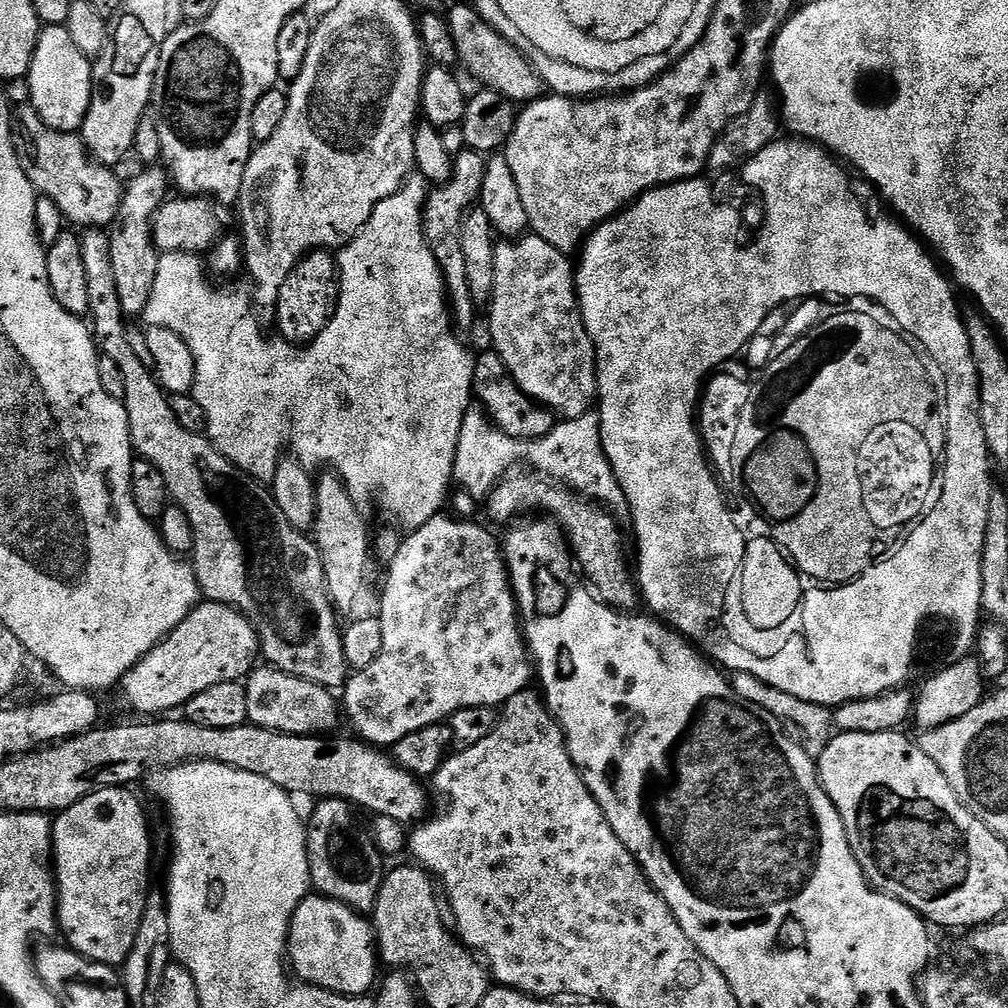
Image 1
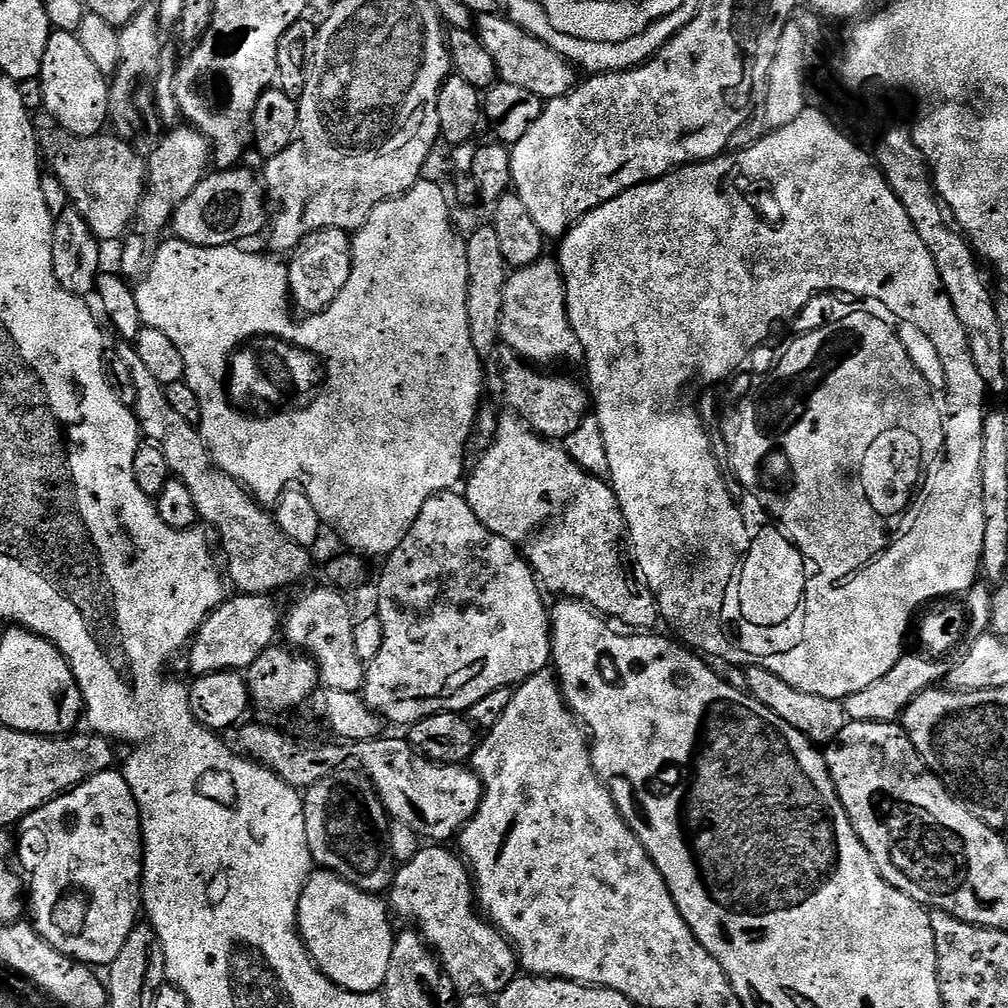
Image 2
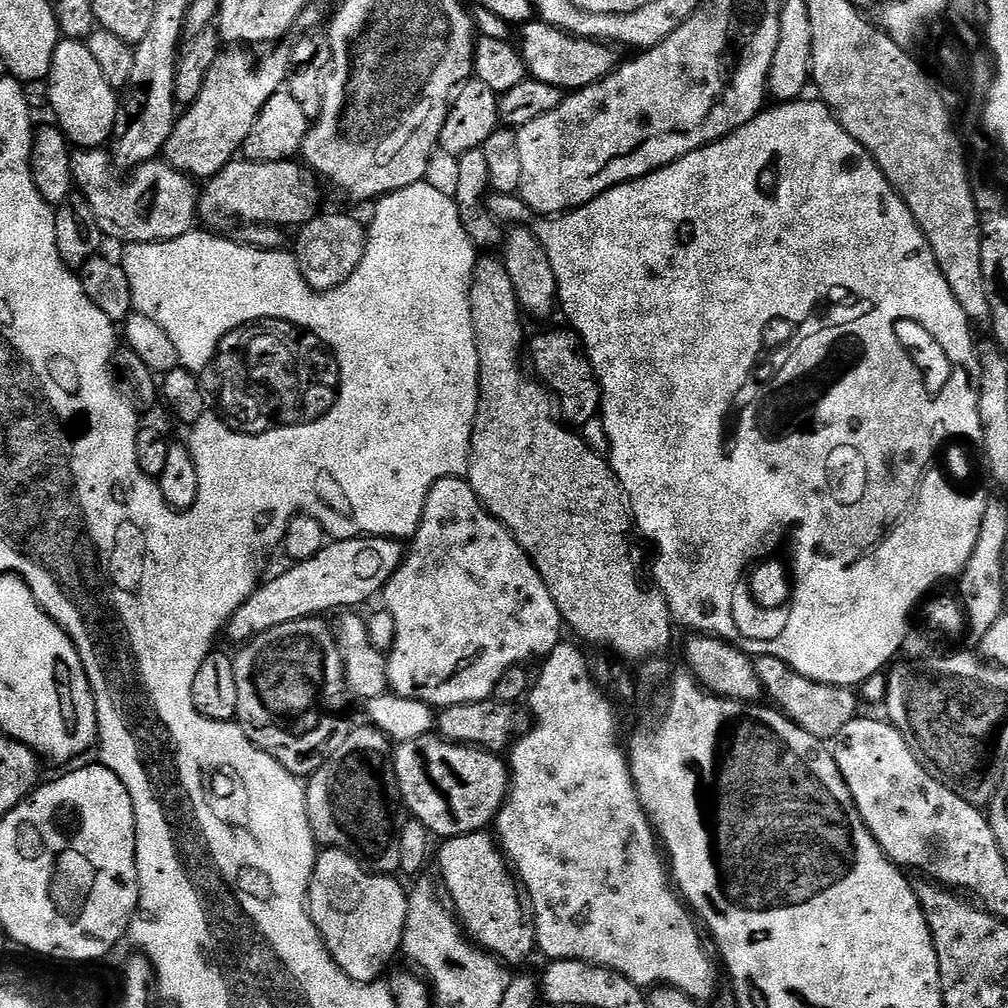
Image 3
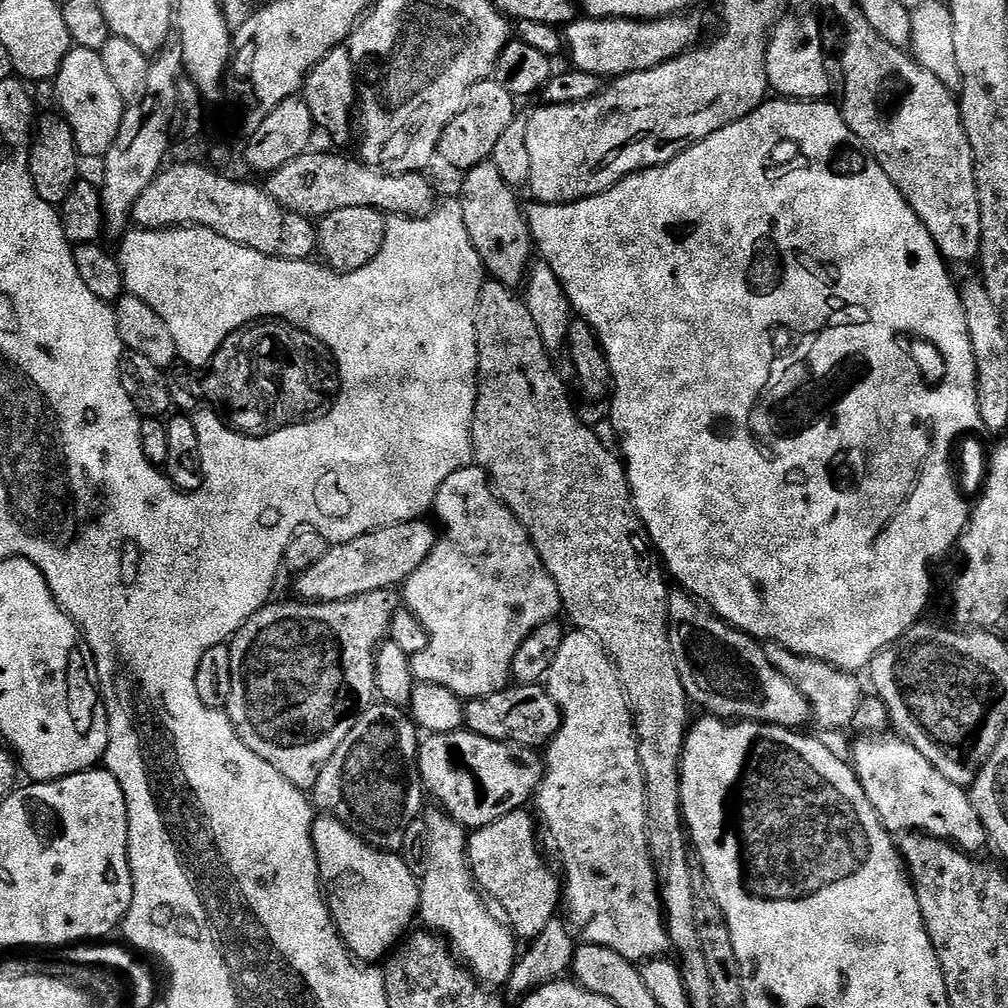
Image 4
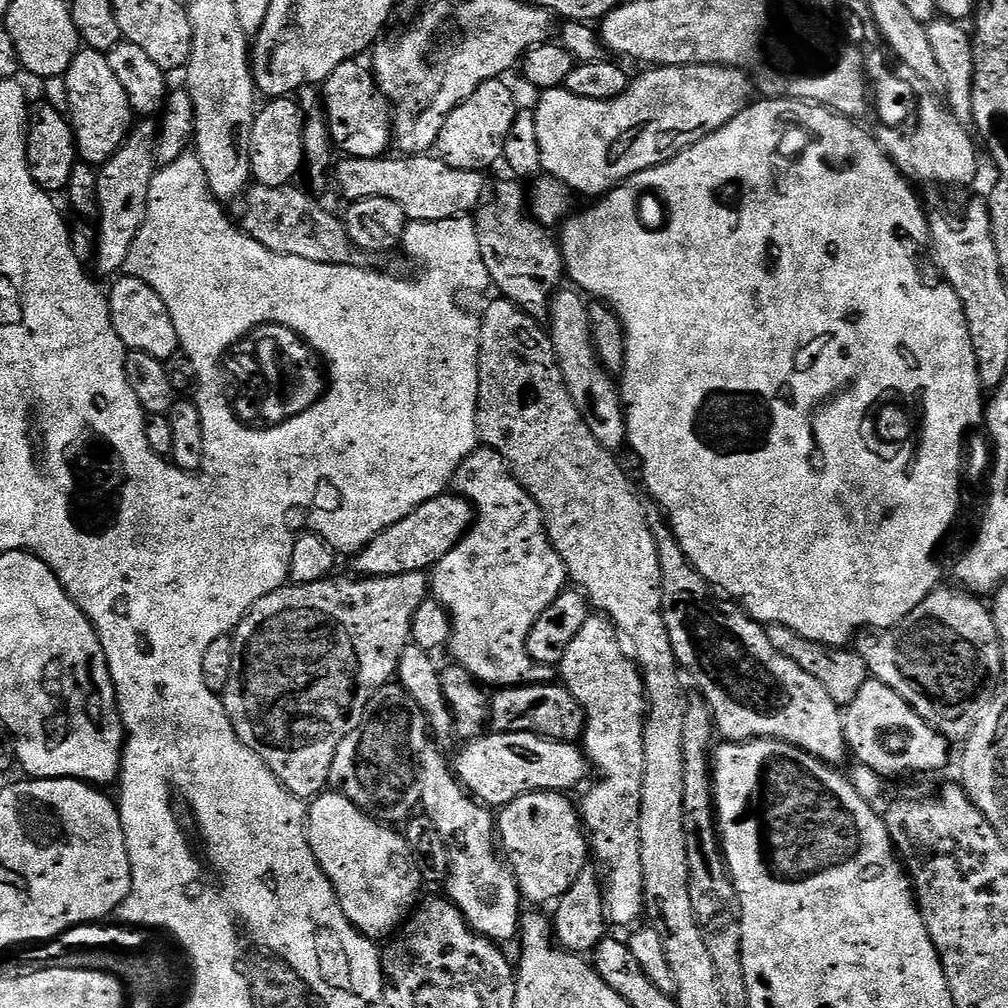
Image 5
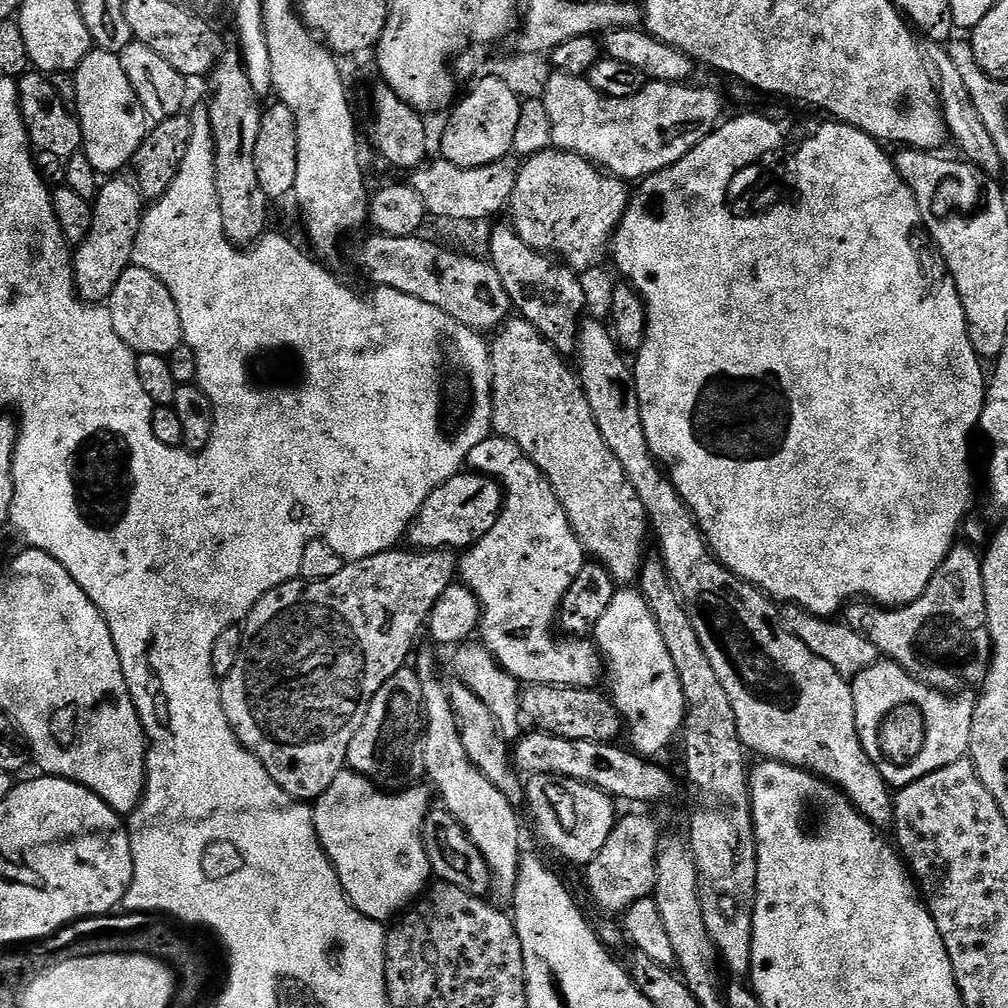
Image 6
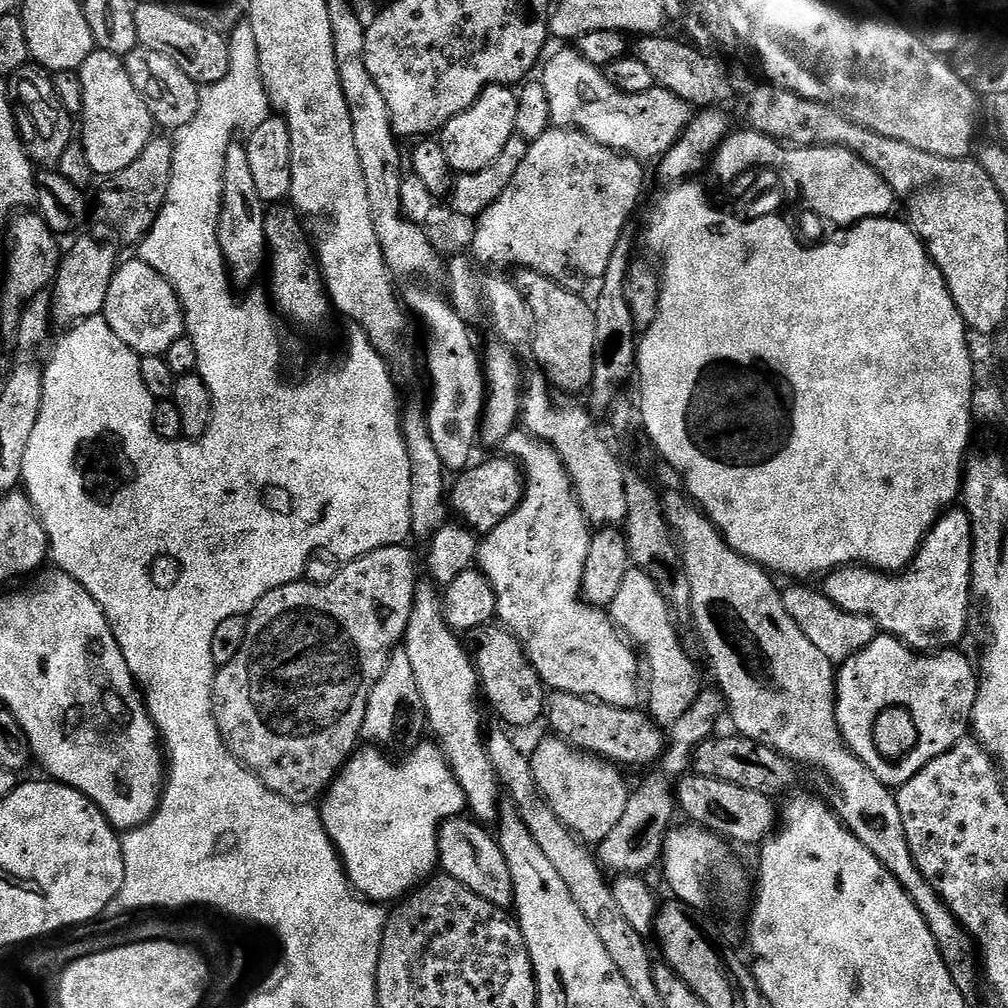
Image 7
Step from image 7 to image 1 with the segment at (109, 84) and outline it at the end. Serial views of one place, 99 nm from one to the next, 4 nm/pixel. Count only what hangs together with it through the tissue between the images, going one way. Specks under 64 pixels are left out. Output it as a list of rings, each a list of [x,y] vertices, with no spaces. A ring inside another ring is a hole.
[[[65,26],[41,27],[38,46],[34,50],[32,65],[26,77],[32,109],[59,132],[79,133],[84,127],[92,102],[93,61],[78,46],[74,46]]]

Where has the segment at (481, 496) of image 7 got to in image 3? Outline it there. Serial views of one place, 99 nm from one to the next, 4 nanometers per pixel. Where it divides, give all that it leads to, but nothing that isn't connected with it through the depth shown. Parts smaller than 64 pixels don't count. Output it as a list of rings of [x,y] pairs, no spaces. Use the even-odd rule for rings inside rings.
[[[355,536],[349,540],[332,540],[314,558],[293,563],[281,576],[261,583],[256,593],[228,620],[226,636],[243,646],[249,640],[279,624],[301,620],[307,616],[323,617],[324,612],[356,610],[371,596],[379,597],[392,575],[400,569],[406,548],[391,536]]]

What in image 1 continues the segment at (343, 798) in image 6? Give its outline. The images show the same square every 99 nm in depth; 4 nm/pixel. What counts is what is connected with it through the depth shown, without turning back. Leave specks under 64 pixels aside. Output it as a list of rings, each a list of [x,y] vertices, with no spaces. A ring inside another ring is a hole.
[[[310,894],[301,902],[298,910],[294,910],[288,927],[286,960],[297,981],[312,984],[315,988],[324,988],[328,992],[337,992],[339,996],[368,996],[378,980],[378,949],[371,923],[350,906],[319,894]]]

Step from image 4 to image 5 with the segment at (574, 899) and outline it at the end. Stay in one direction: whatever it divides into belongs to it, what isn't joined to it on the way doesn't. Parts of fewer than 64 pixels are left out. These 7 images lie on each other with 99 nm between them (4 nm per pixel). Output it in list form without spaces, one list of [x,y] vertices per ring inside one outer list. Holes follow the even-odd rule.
[[[589,615],[586,626],[582,626],[574,642],[570,642],[558,666],[558,676],[584,707],[584,754],[591,767],[604,775],[578,804],[591,855],[604,863],[604,911],[613,925],[635,925],[635,920],[646,912],[642,842],[638,830],[644,773],[646,697],[644,677],[640,675],[635,659],[629,653],[627,656],[623,647],[625,645],[616,625],[607,616]]]

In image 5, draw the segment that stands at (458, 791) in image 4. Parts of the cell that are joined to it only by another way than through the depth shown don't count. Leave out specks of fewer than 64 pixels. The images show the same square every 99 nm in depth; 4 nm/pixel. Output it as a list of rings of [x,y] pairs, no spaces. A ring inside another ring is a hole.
[[[493,731],[492,736],[489,734],[481,734],[475,738],[469,739],[468,745],[457,754],[456,760],[454,756],[454,771],[456,777],[460,779],[461,784],[464,785],[467,792],[472,793],[481,804],[485,806],[491,806],[493,809],[499,810],[504,807],[504,805],[514,802],[522,794],[527,792],[563,792],[565,794],[571,793],[571,788],[576,788],[584,779],[587,778],[588,772],[590,773],[590,761],[584,754],[583,747],[577,746],[575,743],[569,742],[567,740],[551,740],[545,736],[539,736],[538,734],[530,734],[529,732],[497,732]]]

